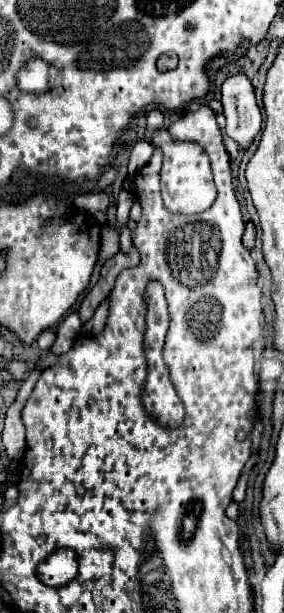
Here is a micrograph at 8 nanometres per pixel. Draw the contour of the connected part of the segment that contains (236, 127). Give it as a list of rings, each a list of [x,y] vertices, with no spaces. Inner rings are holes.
[[[245,74],[229,76],[221,88],[223,114],[227,118],[225,132],[237,142],[241,150],[247,150],[261,130],[263,118],[255,102],[253,86]]]

